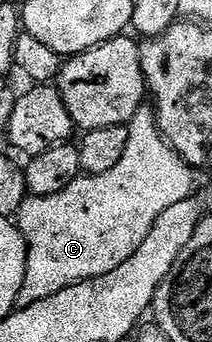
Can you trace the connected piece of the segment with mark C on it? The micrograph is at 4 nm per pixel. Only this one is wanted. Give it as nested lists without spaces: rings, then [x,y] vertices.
[[[143,104],[128,125],[128,148],[116,168],[80,176],[68,184],[64,192],[43,198],[28,196],[22,201],[16,215],[16,225],[26,241],[27,275],[24,276],[23,287],[16,298],[17,309],[23,310],[40,300],[48,300],[48,296],[56,296],[56,292],[64,292],[64,288],[72,288],[84,280],[116,272],[116,268],[120,268],[120,264],[128,261],[136,248],[144,244],[160,212],[172,208],[172,204],[180,204],[180,200],[188,200],[196,193],[195,167],[189,166],[162,137],[158,130],[158,115],[154,110]]]

